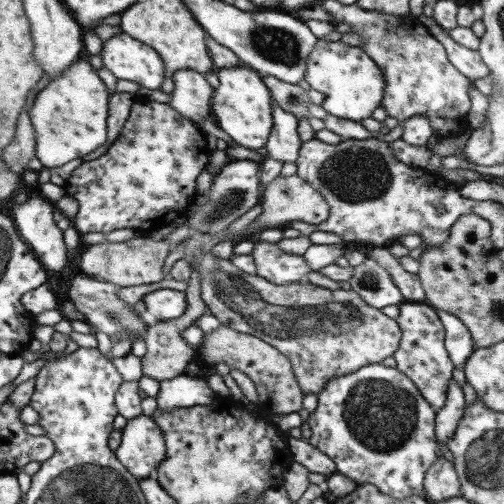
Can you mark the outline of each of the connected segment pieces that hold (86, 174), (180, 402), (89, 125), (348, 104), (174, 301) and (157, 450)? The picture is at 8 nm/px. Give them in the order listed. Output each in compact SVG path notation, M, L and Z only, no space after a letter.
M138 98L132 106L130 118L124 124L120 138L108 148L106 156L84 161L65 183L67 194L78 201L79 209L72 219L72 226L80 233L107 233L121 228L130 228L140 234L170 225L174 218L185 215L197 196L196 179L208 166L211 150L208 149L206 134L194 123L188 122L168 103Z
M184 374L163 380L159 385L156 400L158 409L167 411L173 408L207 405L214 397L215 393L206 380L192 374Z
M77 61L56 76L34 100L30 110L36 132L36 158L51 170L90 154L106 142L108 90L89 62Z
M319 39L306 61L304 80L312 89L324 94L321 104L330 115L346 122L361 122L371 117L384 99L384 74L372 58L360 47L348 46L342 41L326 42Z
M157 289L142 298L146 311L158 322L182 317L187 307L187 296L184 291L174 289Z
M140 413L127 420L121 433L121 443L114 451L118 460L137 479L154 476L167 449L162 429L151 416Z

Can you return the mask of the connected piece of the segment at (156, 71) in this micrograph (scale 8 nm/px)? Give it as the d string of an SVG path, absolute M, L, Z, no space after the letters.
M120 33L106 40L100 53L102 63L118 79L158 90L165 79L165 66L158 52Z

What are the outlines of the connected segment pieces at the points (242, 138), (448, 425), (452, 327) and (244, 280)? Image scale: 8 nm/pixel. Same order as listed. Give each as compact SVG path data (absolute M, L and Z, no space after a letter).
M242 63L236 68L215 69L220 85L212 98L212 117L220 128L235 141L236 144L251 150L263 149L273 127L273 99L263 80L252 69L244 68Z
M450 379L445 405L435 416L435 433L440 447L440 443L447 446L447 440L453 435L458 421L462 418L465 405L462 387L456 379Z
M435 309L435 311L445 328L446 350L455 368L463 367L470 354L476 348L471 332L456 316L452 316L452 314L448 314L448 312L440 309Z
M204 249L186 255L192 271L201 281L201 299L208 312L214 315L222 326L244 334L252 334L275 346L290 359L293 371L306 394L318 394L334 377L353 373L367 364L380 364L388 356L393 356L399 347L401 330L399 325L382 314L380 309L370 306L355 290L330 290L314 286L306 281L277 285L258 275L242 272L230 259L216 258Z

